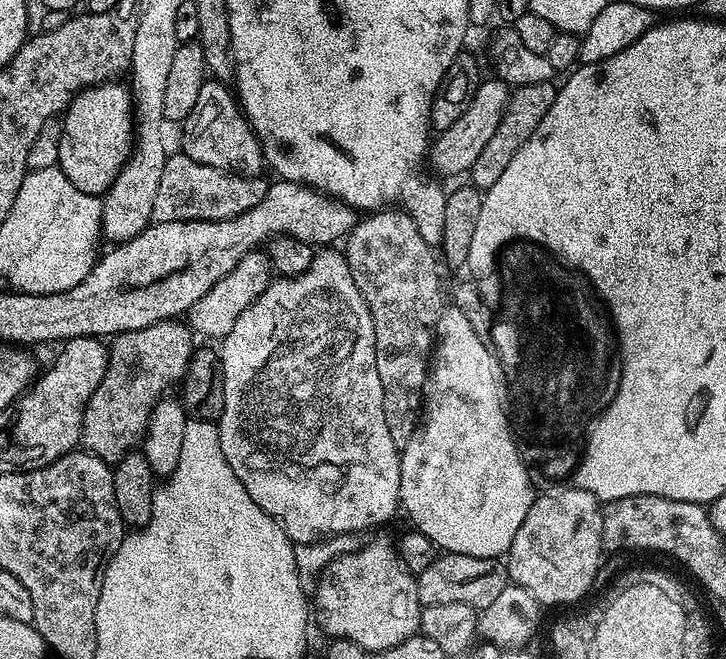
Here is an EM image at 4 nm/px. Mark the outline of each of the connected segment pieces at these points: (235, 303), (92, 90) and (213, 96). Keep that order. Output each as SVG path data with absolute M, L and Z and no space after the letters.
M267 251L247 252L238 262L238 266L234 266L234 270L226 274L226 278L216 282L202 298L198 298L198 302L194 302L194 306L186 314L188 327L197 337L209 336L216 340L212 342L223 341L224 336L234 330L234 322L238 322L242 310L249 308L272 284L273 279L272 260Z
M120 82L93 84L83 89L63 113L60 133L59 168L78 190L100 196L118 178L134 147L134 105L132 93Z
M215 78L205 80L193 112L182 124L182 150L194 158L194 162L214 166L223 172L232 172L235 176L259 176L266 168L264 149L237 97L224 88L227 87Z

